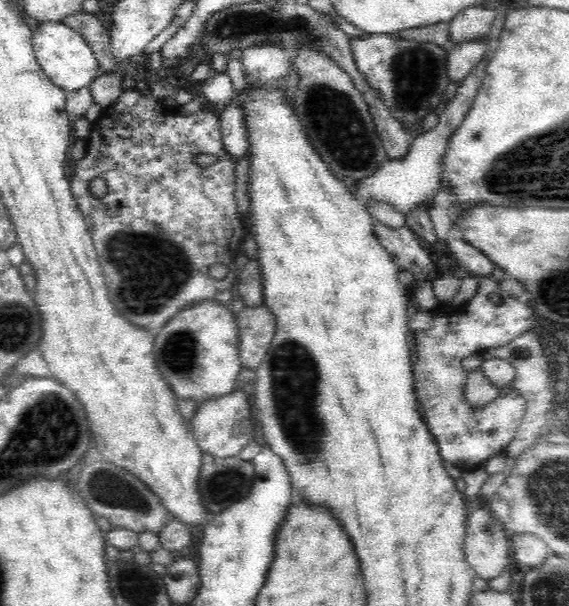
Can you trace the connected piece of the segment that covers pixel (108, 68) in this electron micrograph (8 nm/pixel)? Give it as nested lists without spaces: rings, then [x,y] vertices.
[[[79,11],[67,15],[63,19],[63,24],[82,34],[98,60],[98,76],[104,76],[104,74],[112,72],[112,68],[118,63],[112,54],[110,34],[104,27],[103,22],[98,20],[97,17],[96,14]]]

